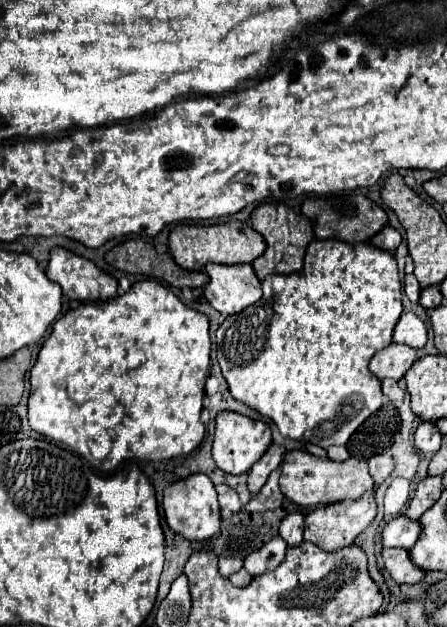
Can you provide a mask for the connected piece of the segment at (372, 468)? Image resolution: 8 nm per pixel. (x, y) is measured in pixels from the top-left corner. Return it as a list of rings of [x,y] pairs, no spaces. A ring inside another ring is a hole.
[[[387,448],[383,452],[377,454],[377,456],[371,456],[367,462],[369,473],[373,480],[375,480],[375,488],[377,488],[377,484],[383,482],[383,480],[391,474],[391,470],[393,470],[391,449]]]

